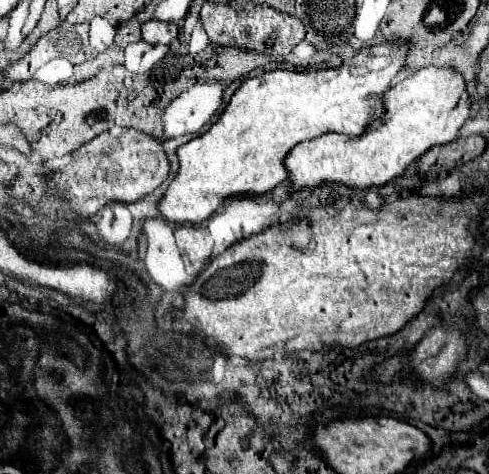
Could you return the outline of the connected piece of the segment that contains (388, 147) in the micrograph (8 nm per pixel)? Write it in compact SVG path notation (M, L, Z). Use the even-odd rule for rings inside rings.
M453 67L419 69L385 93L385 107L383 119L373 121L365 133L357 137L325 133L313 141L299 143L285 159L293 189L315 187L325 181L357 189L371 185L381 187L403 175L403 171L431 147L457 139L459 129L471 117L471 99L465 79Z

